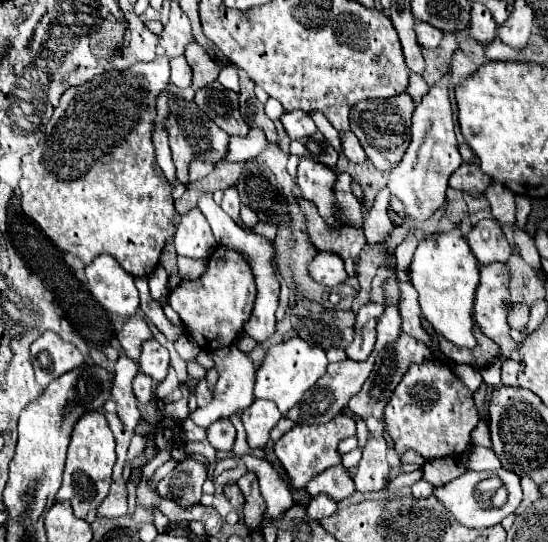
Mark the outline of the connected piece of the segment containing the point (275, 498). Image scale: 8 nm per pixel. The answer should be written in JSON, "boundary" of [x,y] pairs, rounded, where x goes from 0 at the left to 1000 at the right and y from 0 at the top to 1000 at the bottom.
{"boundary":[[[438,839],[438,847],[453,862],[453,869],[464,869],[471,876],[474,906],[478,906],[478,917],[489,932],[485,946],[493,954],[515,950],[522,943],[522,935],[529,935],[536,928],[533,910],[522,899],[522,891],[511,884],[511,876],[496,865],[496,858],[485,847],[471,847],[460,839]]]}

